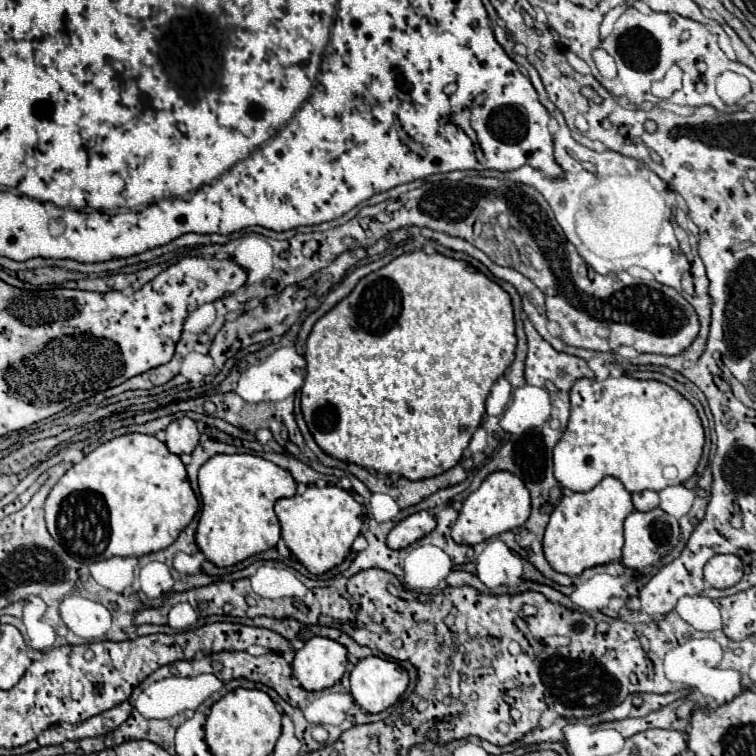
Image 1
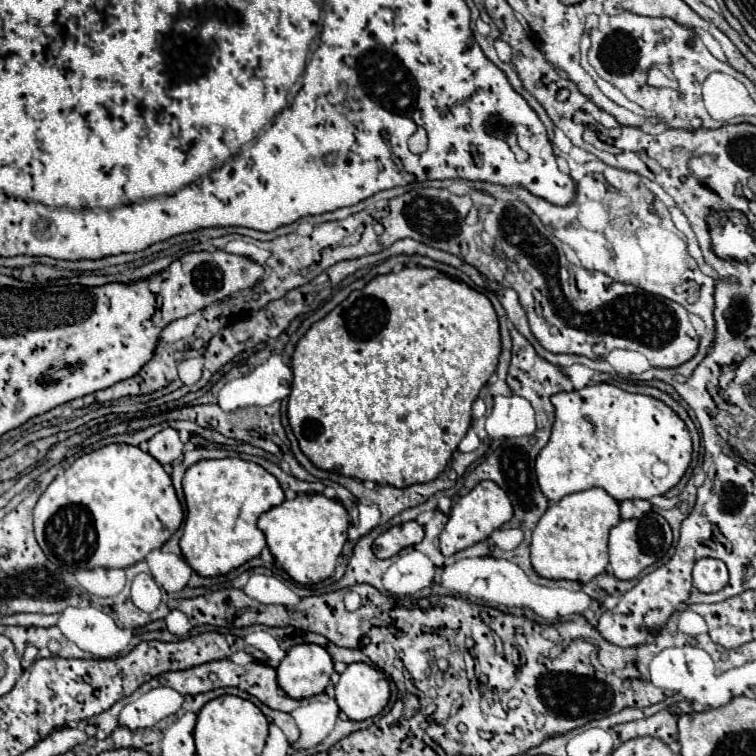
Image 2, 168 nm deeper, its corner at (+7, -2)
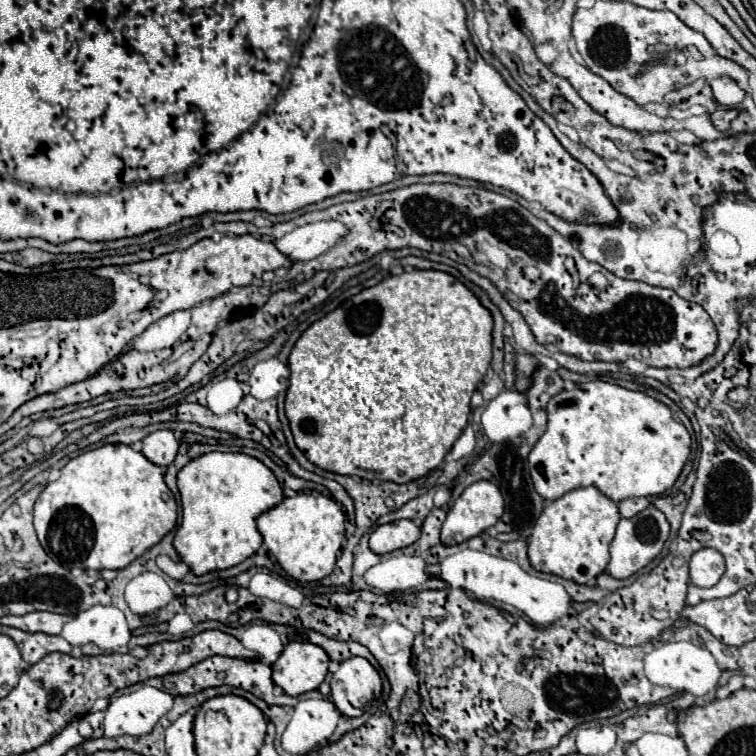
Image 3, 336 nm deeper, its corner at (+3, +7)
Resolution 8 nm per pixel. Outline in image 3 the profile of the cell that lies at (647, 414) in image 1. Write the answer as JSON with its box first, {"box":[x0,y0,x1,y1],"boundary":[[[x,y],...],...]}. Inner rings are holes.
{"box":[528,381,690,503],"boundary":[[[606,381],[580,383],[572,391],[554,395],[546,405],[546,413],[548,427],[528,455],[534,489],[546,501],[554,501],[578,487],[596,487],[614,503],[628,497],[656,497],[676,483],[690,457],[690,435],[680,421],[672,419],[672,411],[644,393],[628,391],[620,385]]]}

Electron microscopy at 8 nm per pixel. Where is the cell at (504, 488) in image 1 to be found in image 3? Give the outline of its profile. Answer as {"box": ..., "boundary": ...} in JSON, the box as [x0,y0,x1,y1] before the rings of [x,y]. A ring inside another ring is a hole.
{"box":[442,481,504,545],"boundary":[[[478,481],[450,507],[442,525],[442,543],[458,545],[492,527],[504,513],[504,499],[492,481]]]}

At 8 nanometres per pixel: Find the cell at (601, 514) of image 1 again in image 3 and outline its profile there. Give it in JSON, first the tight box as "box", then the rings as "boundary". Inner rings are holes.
{"box":[528,487,620,585],"boundary":[[[582,487],[566,493],[544,505],[532,535],[528,539],[528,559],[536,571],[552,573],[584,585],[596,579],[608,565],[608,545],[614,539],[620,521],[618,507],[612,499],[604,497],[596,487]]]}

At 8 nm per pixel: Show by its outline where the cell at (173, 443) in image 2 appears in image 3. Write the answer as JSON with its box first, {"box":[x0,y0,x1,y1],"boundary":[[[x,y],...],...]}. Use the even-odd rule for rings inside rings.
{"box":[142,431,178,467],"boundary":[[[154,431],[142,441],[142,455],[154,465],[168,467],[178,453],[178,441],[172,431]]]}

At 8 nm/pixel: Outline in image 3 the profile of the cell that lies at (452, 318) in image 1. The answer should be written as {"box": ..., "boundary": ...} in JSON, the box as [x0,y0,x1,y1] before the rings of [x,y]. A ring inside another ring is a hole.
{"box":[284,269,492,483],"boundary":[[[414,269],[410,273],[388,277],[378,285],[354,295],[350,301],[346,301],[344,307],[334,309],[332,313],[328,313],[326,317],[310,325],[292,347],[288,357],[290,387],[286,391],[286,403],[284,403],[290,431],[294,435],[298,449],[306,455],[306,459],[324,471],[350,475],[350,477],[356,475],[366,481],[408,483],[408,481],[420,479],[426,473],[434,471],[444,461],[446,453],[464,431],[470,415],[470,397],[476,391],[482,377],[486,375],[490,359],[492,359],[492,317],[488,309],[480,305],[478,297],[470,289],[466,289],[460,281],[456,281],[452,275],[442,271]]]}

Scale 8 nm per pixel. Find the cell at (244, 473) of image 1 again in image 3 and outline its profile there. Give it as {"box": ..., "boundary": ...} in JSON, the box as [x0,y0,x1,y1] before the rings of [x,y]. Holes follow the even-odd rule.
{"box":[174,453,284,575],"boundary":[[[206,453],[192,459],[178,471],[178,491],[182,501],[182,525],[174,535],[174,549],[194,575],[234,567],[254,555],[262,545],[262,535],[256,529],[258,515],[276,507],[284,499],[274,473],[258,459],[244,453]]]}

